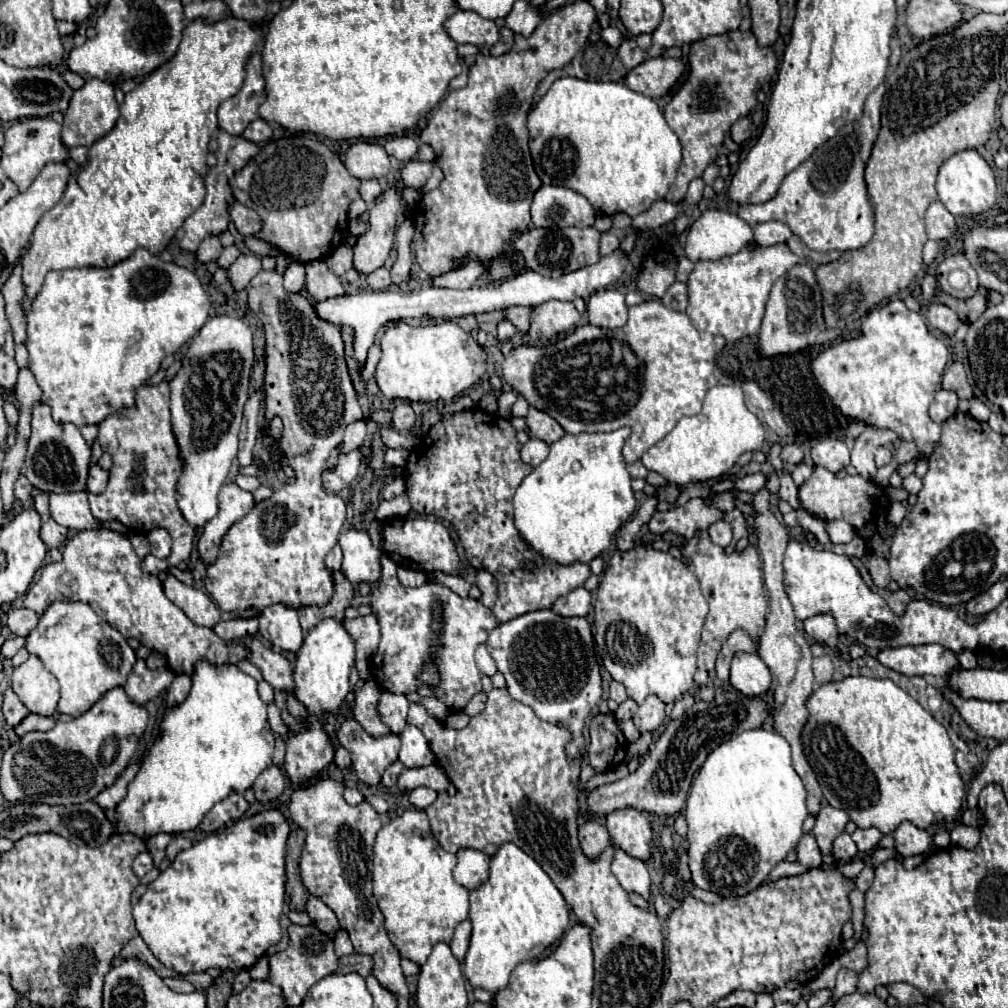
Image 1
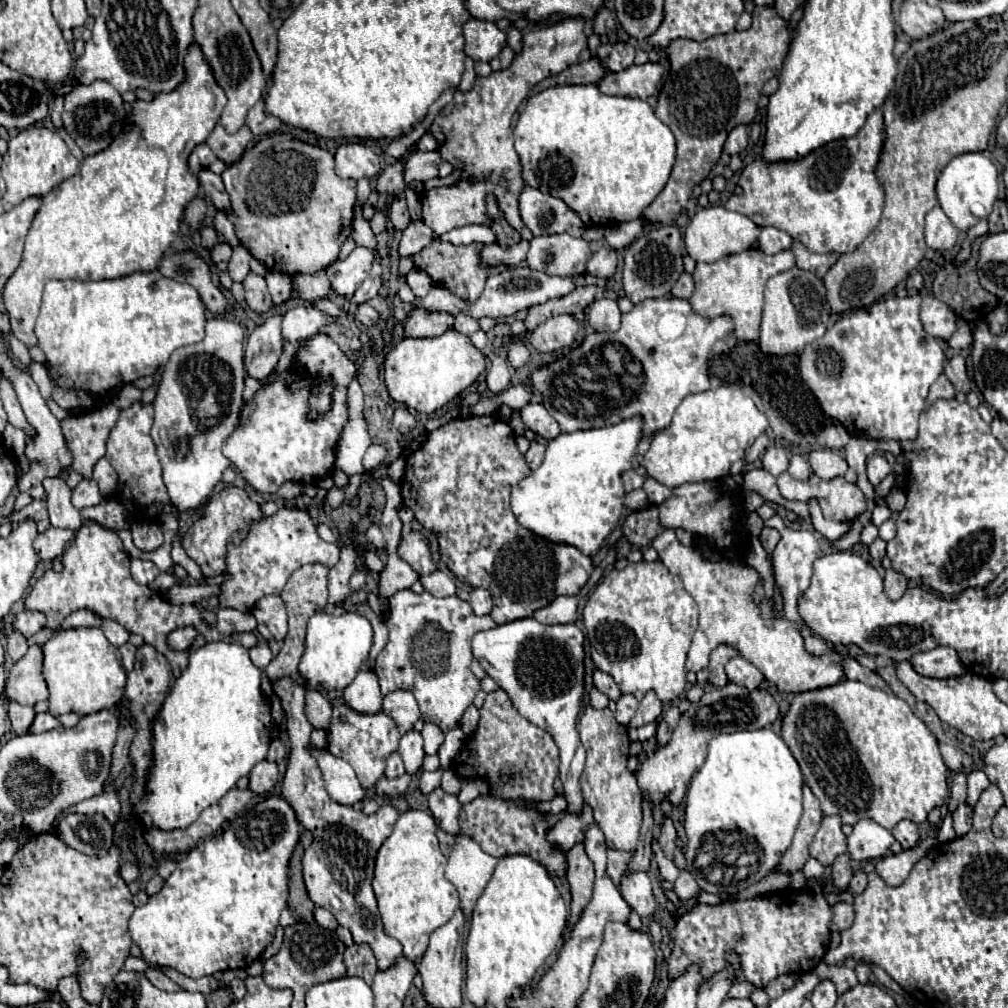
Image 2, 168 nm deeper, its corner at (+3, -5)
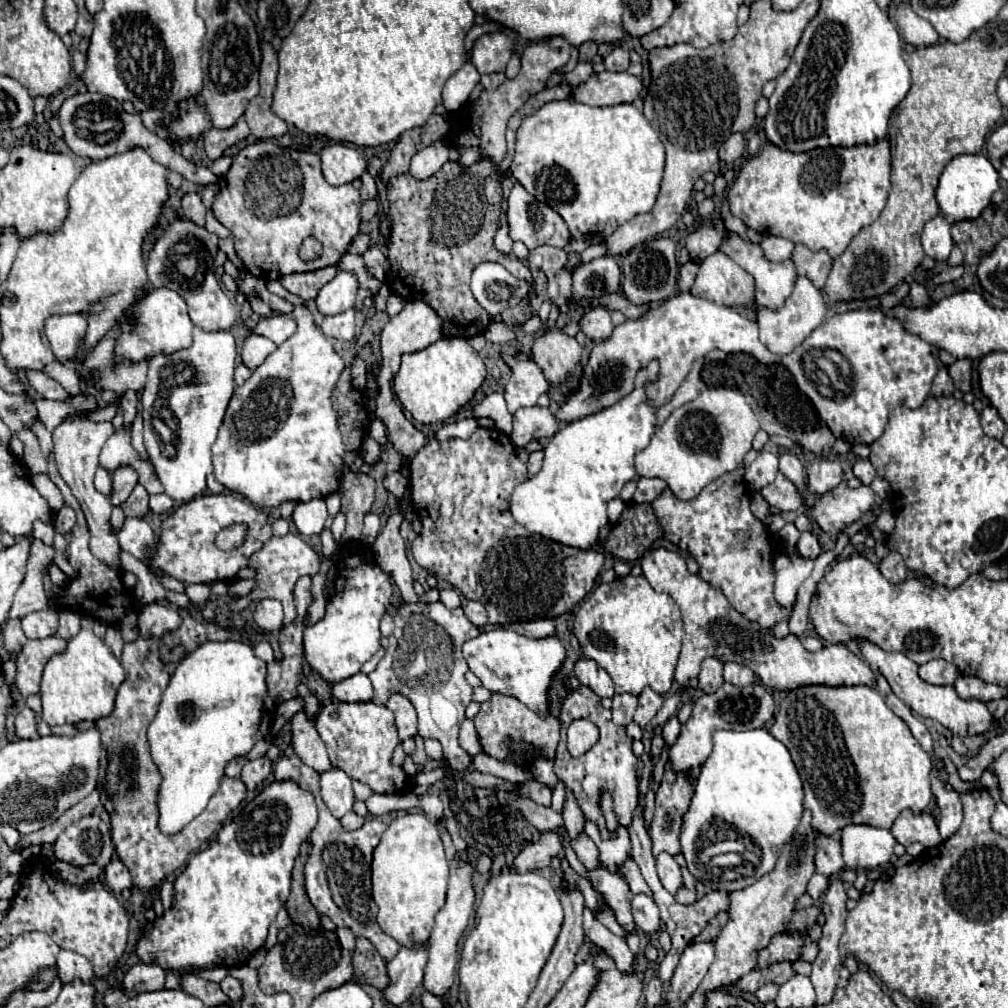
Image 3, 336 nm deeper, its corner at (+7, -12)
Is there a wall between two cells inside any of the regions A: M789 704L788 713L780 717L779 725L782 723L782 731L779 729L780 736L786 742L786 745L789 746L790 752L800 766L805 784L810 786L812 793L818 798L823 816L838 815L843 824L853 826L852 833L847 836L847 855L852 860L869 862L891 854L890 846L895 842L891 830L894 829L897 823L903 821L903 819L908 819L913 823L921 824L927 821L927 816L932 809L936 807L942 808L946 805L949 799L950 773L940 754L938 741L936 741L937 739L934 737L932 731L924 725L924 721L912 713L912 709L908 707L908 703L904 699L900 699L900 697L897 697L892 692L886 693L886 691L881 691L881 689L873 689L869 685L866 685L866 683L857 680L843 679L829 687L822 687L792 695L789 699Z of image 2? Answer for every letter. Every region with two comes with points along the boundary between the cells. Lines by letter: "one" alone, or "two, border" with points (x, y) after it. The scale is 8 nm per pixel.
A: two, border (852, 825), (862, 818), (872, 818), (890, 830)

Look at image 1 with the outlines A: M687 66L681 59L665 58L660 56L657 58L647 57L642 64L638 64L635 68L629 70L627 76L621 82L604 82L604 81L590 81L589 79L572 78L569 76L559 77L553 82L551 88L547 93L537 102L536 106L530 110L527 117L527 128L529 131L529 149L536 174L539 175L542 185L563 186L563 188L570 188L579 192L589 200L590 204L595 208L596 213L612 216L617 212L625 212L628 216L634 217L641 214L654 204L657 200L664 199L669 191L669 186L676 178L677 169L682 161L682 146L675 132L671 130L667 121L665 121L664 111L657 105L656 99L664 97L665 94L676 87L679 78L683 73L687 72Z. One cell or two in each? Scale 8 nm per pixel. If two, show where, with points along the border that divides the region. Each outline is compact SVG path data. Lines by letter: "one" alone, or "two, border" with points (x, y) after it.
A: two, border (621, 81), (633, 90), (640, 91), (655, 100)

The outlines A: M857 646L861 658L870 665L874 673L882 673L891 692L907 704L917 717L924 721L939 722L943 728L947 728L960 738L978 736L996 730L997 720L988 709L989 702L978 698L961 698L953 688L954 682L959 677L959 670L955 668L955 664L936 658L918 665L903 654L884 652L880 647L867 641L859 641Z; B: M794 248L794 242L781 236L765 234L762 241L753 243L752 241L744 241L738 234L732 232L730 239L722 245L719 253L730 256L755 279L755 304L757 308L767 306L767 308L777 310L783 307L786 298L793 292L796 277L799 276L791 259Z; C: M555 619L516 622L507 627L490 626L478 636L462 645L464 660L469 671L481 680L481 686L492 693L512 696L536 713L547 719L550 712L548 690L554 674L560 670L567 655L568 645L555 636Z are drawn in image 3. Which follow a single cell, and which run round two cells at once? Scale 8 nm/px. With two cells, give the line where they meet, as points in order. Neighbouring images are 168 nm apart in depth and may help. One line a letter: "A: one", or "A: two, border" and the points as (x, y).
A: two, border (919, 665), (917, 673), (929, 683), (952, 685)
B: two, border (759, 242), (762, 253), (768, 259), (772, 261), (790, 259)
C: two, border (507, 627), (530, 637), (554, 635)

